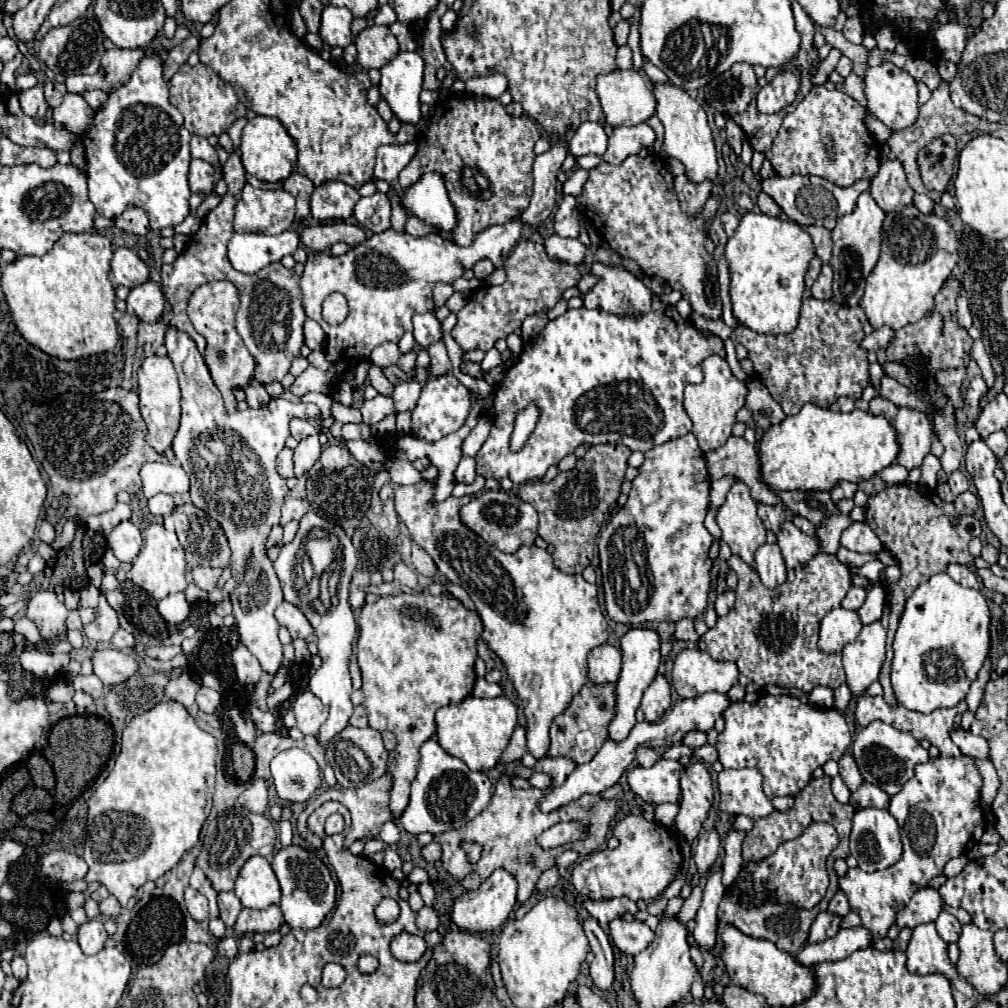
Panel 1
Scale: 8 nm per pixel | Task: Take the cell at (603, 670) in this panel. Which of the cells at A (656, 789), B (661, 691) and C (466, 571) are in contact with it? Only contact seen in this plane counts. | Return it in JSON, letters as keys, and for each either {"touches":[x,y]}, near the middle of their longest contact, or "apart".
{"A":"apart","B":"apart","C":{"touches":[587,656]}}

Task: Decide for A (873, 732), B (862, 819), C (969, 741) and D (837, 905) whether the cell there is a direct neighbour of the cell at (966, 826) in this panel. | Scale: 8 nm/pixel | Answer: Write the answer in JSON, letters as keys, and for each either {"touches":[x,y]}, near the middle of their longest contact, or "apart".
{"A":{"touches":[910,777]},"B":{"touches":[900,842]},"C":{"touches":[968,756]},"D":{"touches":[846,898]}}

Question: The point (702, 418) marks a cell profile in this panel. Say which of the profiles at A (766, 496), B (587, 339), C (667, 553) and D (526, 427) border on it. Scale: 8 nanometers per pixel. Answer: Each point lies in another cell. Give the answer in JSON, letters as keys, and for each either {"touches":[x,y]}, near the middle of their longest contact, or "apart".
{"A":{"touches":[719,446]},"B":{"touches":[696,383]},"C":{"touches":[697,441]},"D":"apart"}

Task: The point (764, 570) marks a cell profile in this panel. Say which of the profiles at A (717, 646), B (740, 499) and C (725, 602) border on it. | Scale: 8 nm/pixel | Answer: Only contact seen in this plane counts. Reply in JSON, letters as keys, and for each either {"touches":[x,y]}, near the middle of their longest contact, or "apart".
{"A":{"touches":[767,586]},"B":{"touches":[754,555]},"C":"apart"}

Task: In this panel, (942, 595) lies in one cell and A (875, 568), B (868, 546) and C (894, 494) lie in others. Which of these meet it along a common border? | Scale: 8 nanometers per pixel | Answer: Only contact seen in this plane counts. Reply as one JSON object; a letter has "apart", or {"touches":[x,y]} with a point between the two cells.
{"A":"apart","B":"apart","C":{"touches":[897,628]}}

